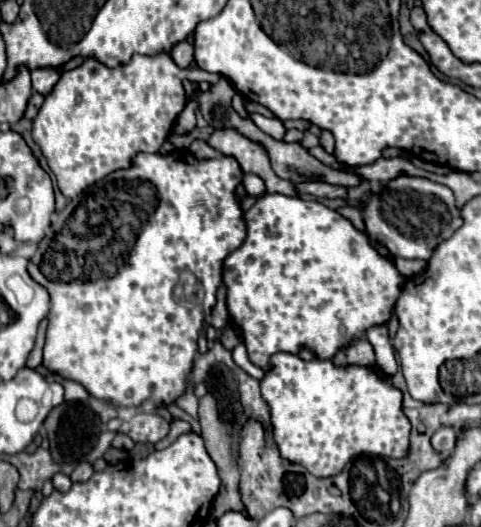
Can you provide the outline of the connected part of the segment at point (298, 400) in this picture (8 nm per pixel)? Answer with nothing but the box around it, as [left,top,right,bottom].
[260,353,410,479]

